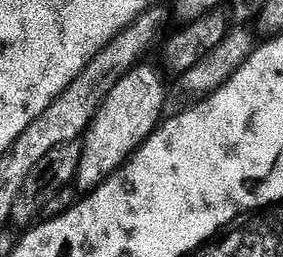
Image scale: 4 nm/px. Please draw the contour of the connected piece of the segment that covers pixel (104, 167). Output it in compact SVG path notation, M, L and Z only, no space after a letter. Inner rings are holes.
M141 63L122 75L118 83L114 83L110 95L106 95L100 104L96 117L82 138L82 156L75 184L81 185L84 191L91 191L105 177L115 173L161 124L167 101L168 89L164 86L164 77L154 66Z

